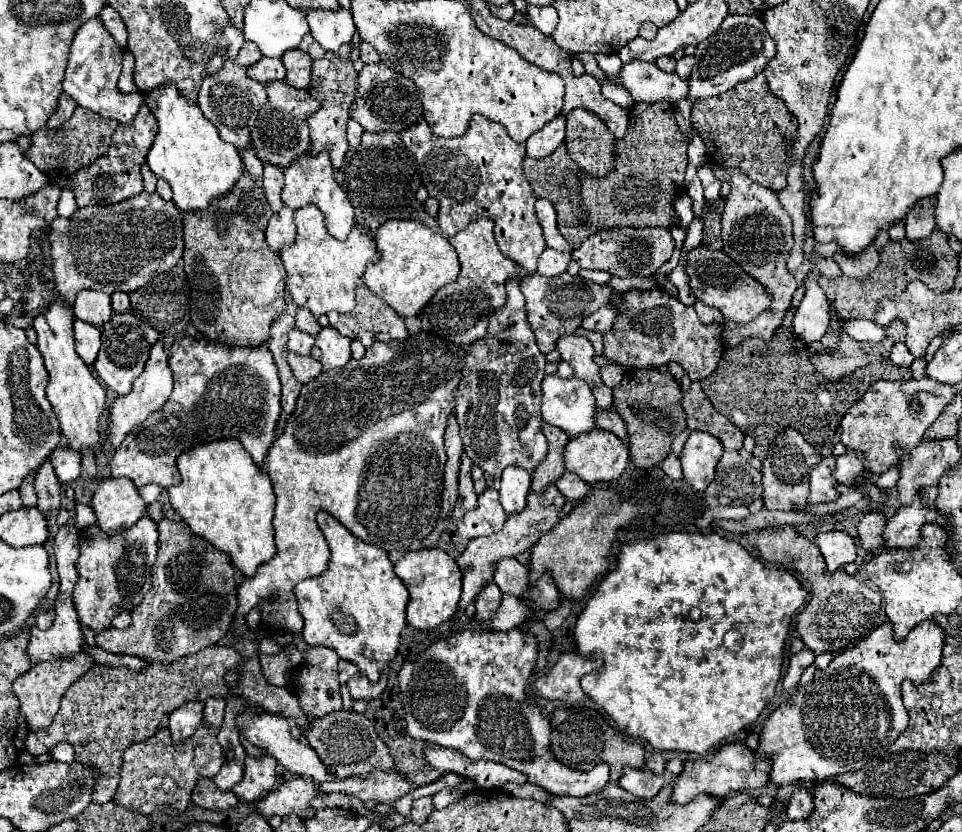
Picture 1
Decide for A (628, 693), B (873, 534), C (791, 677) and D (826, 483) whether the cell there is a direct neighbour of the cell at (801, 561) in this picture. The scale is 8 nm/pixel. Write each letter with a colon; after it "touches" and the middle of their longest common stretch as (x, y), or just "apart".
A: touches (783, 568)
B: apart
C: touches (810, 650)
D: apart

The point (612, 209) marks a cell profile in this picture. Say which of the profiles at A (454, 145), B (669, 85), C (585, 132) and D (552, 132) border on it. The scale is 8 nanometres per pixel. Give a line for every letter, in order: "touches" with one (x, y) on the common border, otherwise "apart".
A: touches (527, 178)
B: touches (654, 101)
C: touches (585, 170)
D: touches (544, 157)

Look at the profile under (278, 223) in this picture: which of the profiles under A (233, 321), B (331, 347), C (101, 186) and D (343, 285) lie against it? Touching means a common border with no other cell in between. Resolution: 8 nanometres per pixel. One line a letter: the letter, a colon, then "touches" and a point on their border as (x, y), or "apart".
A: touches (265, 237)
B: apart
C: apart
D: touches (296, 233)

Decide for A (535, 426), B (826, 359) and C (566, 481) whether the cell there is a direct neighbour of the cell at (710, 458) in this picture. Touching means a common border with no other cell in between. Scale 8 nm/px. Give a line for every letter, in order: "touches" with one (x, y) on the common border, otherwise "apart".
A: apart
B: apart
C: apart

